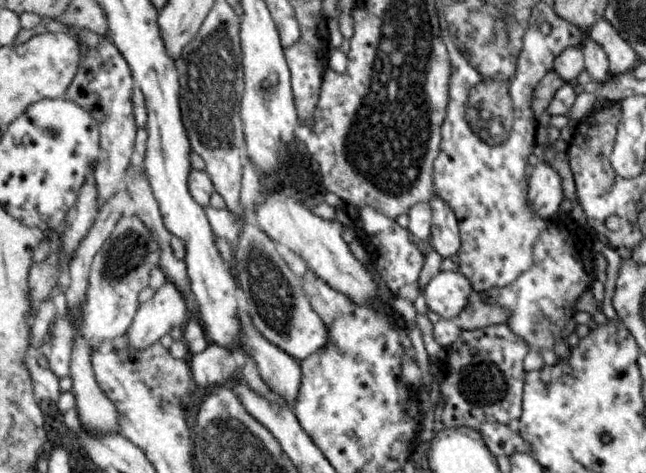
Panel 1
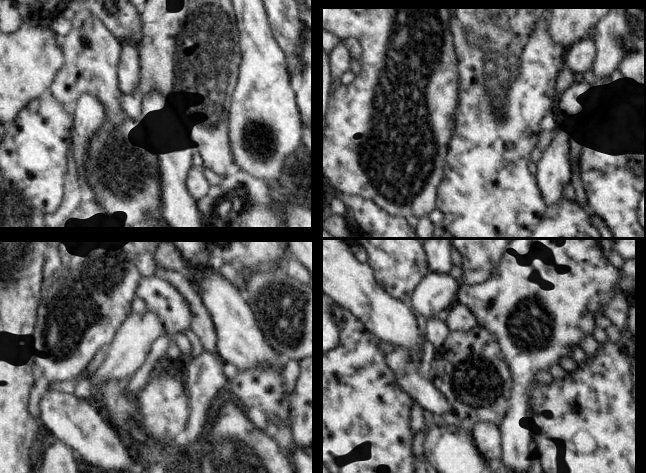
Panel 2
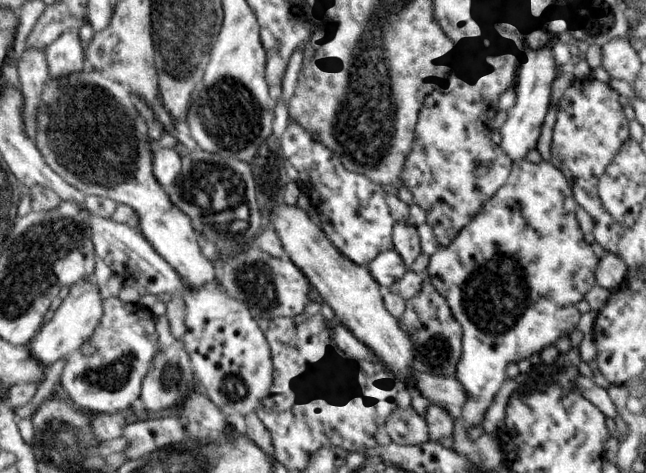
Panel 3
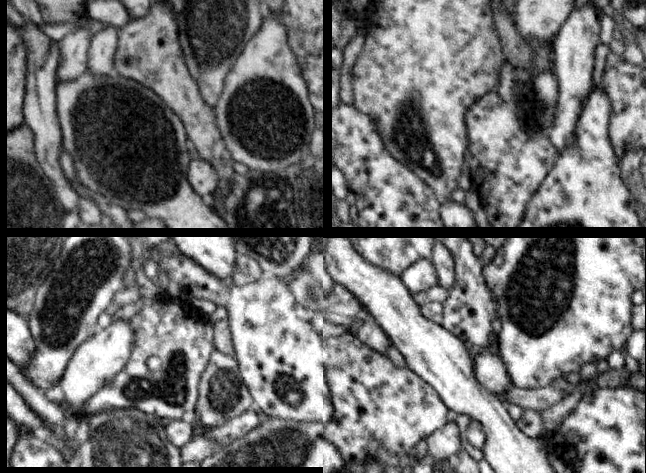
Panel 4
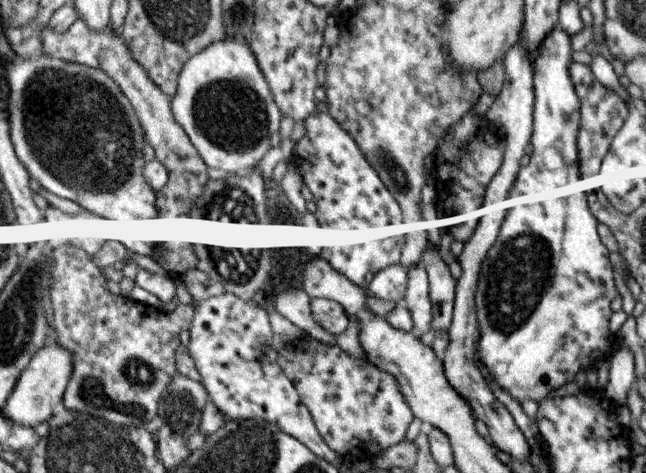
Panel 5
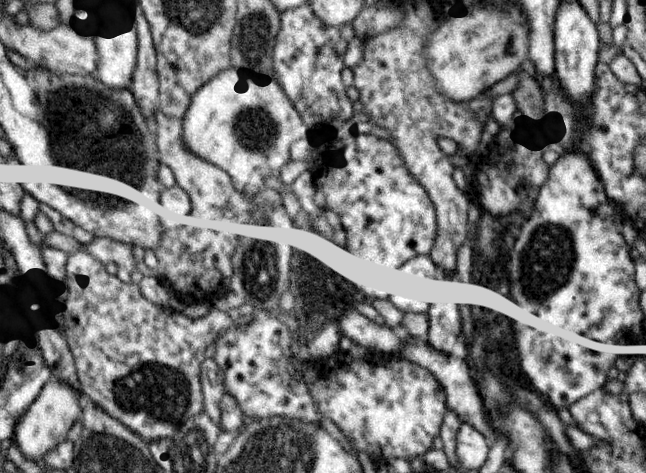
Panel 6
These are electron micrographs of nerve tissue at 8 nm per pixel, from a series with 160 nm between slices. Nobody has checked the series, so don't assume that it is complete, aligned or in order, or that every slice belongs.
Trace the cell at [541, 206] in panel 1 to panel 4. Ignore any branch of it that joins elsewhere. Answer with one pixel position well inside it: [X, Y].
[573, 49]

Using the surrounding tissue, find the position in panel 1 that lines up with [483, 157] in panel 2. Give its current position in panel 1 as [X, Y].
[472, 151]

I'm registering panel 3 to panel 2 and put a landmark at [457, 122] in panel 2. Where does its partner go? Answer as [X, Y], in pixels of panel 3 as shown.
[428, 90]

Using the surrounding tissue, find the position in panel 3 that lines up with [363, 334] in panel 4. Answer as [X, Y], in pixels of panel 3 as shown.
[314, 324]

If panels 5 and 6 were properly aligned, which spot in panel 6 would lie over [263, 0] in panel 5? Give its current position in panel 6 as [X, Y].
[285, 8]

